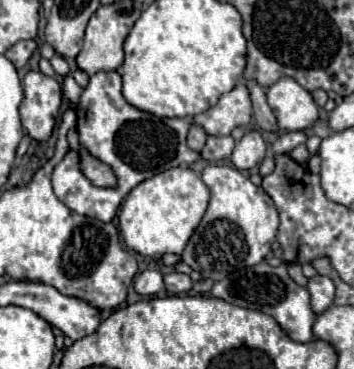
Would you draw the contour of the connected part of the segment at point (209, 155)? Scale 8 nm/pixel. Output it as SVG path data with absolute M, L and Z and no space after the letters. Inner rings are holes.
M209 136L205 148L201 150L201 158L207 162L227 162L231 158L235 140L231 136Z

